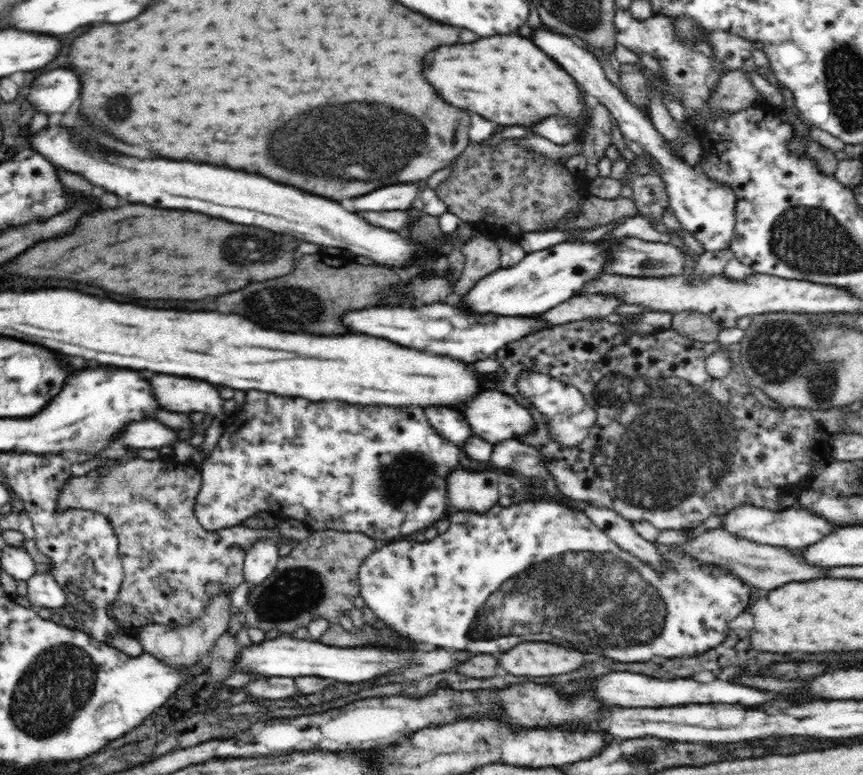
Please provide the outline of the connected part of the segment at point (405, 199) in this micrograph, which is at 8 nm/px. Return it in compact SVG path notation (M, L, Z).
M419 182L387 185L358 197L347 198L344 204L353 213L406 210L411 208L416 197L420 198L422 191L418 186Z

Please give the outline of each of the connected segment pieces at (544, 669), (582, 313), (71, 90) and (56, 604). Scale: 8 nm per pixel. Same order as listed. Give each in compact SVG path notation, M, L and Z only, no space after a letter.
M528 642L500 654L498 664L514 676L558 676L580 668L584 660L578 650L546 642Z
M604 293L574 295L536 317L542 319L548 329L552 326L567 324L567 322L600 320L605 316L610 316L622 304L622 299L618 299L616 295Z
M54 70L50 74L44 74L40 78L40 86L36 88L36 82L32 84L32 88L28 90L28 100L44 110L50 110L50 112L66 112L74 100L80 98L80 80L76 76L74 70Z
M41 568L27 580L27 597L32 608L60 608L67 602L64 589L52 577L52 573L44 572Z

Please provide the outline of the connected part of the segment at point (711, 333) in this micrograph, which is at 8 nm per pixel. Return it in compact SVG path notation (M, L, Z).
M698 311L673 312L671 323L671 330L698 342L716 341L721 330L710 316Z

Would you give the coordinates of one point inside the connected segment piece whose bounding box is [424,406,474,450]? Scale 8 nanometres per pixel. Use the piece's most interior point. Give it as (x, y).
(448, 423)

